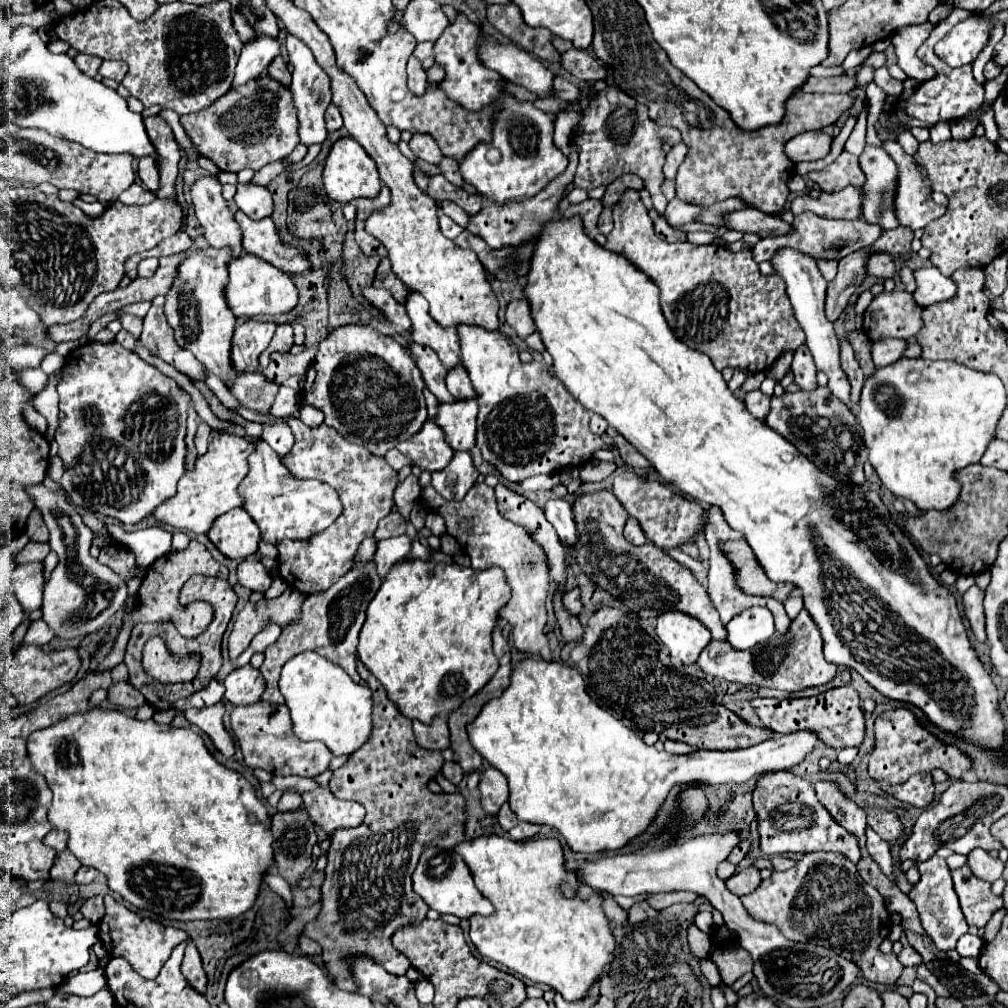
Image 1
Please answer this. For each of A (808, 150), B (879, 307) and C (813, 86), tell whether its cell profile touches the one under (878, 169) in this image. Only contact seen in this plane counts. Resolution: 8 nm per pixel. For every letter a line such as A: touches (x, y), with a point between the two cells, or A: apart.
A: apart
B: apart
C: apart

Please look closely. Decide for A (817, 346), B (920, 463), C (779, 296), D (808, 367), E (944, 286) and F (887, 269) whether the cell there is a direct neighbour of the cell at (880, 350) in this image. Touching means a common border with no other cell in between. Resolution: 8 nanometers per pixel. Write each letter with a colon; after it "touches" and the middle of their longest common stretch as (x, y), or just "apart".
A: apart
B: touches (889, 364)
C: apart
D: apart
E: apart
F: apart

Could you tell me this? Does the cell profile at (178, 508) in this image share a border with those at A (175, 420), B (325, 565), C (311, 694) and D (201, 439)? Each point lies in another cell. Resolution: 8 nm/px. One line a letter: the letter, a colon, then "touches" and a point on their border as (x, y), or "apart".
A: touches (172, 495)
B: apart
C: apart
D: touches (207, 446)

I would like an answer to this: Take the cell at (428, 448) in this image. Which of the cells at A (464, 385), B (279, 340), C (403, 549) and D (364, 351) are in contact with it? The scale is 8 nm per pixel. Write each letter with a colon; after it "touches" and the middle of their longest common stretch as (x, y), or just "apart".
A: apart
B: apart
C: apart
D: touches (413, 434)

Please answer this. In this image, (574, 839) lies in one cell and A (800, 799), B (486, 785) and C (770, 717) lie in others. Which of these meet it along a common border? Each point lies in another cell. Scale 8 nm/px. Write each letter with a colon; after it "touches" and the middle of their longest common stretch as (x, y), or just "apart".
A: touches (774, 772)
B: touches (506, 779)
C: touches (803, 729)

